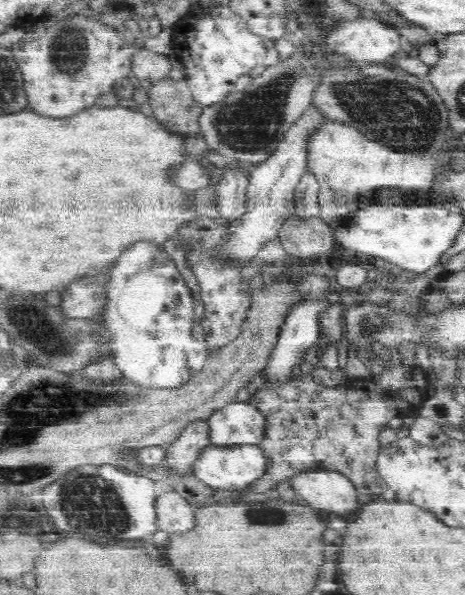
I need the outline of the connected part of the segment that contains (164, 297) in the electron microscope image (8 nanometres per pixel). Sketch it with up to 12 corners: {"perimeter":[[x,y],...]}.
{"perimeter":[[133,245],[104,325],[129,382],[185,385],[209,353],[170,255]]}

